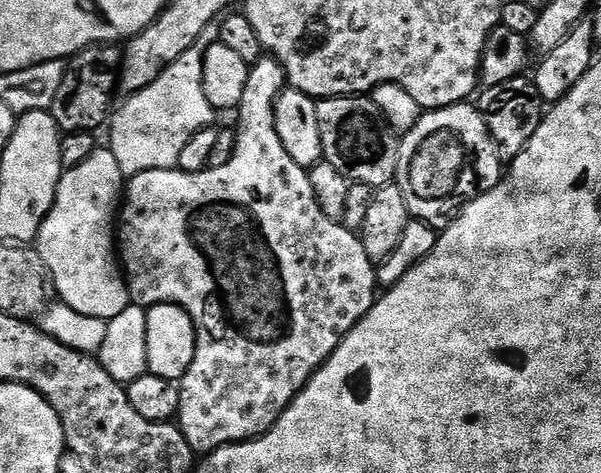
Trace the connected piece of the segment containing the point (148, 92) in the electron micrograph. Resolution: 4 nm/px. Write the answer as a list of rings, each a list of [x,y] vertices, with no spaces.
[[[213,26],[207,29],[147,88],[138,94],[128,95],[125,103],[116,107],[109,130],[108,149],[113,151],[115,160],[119,160],[122,175],[132,176],[148,170],[172,170],[179,160],[179,152],[195,136],[195,132],[214,125],[215,111],[207,100],[207,92],[203,92],[203,60],[205,49],[218,41],[219,34]]]

